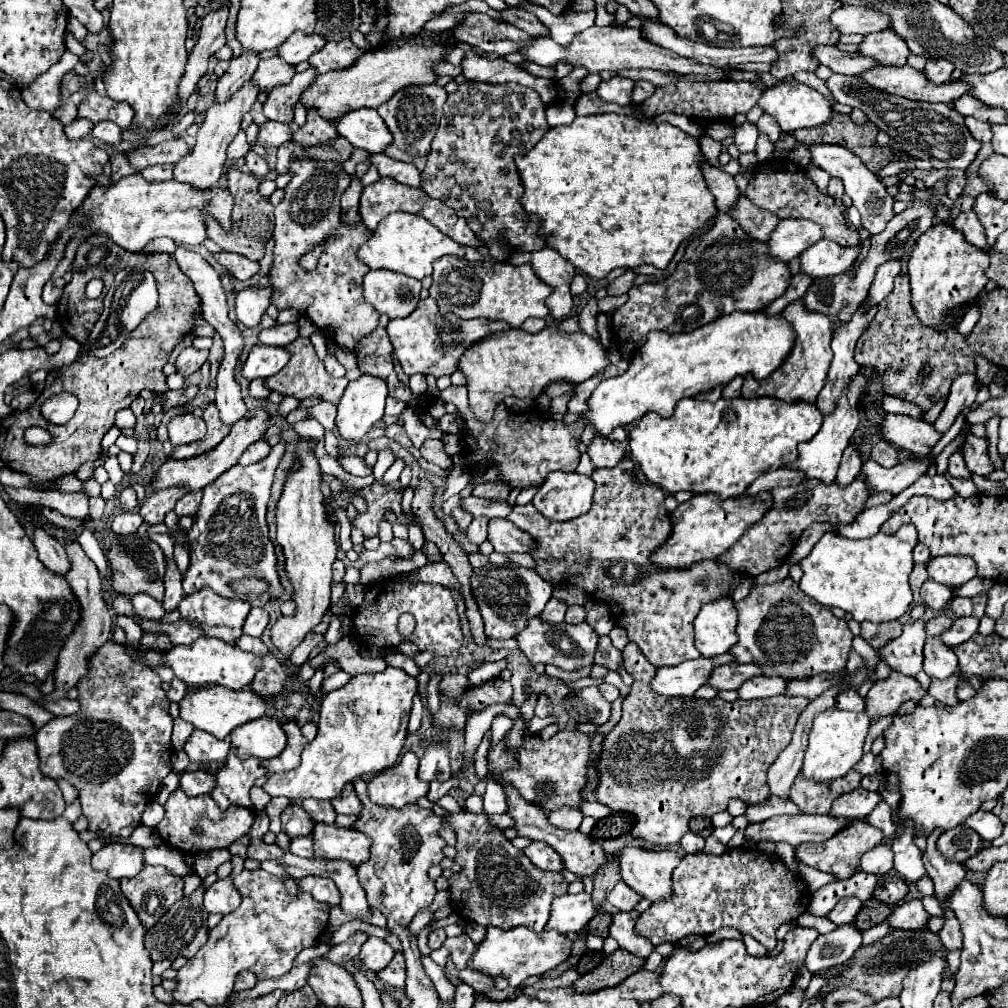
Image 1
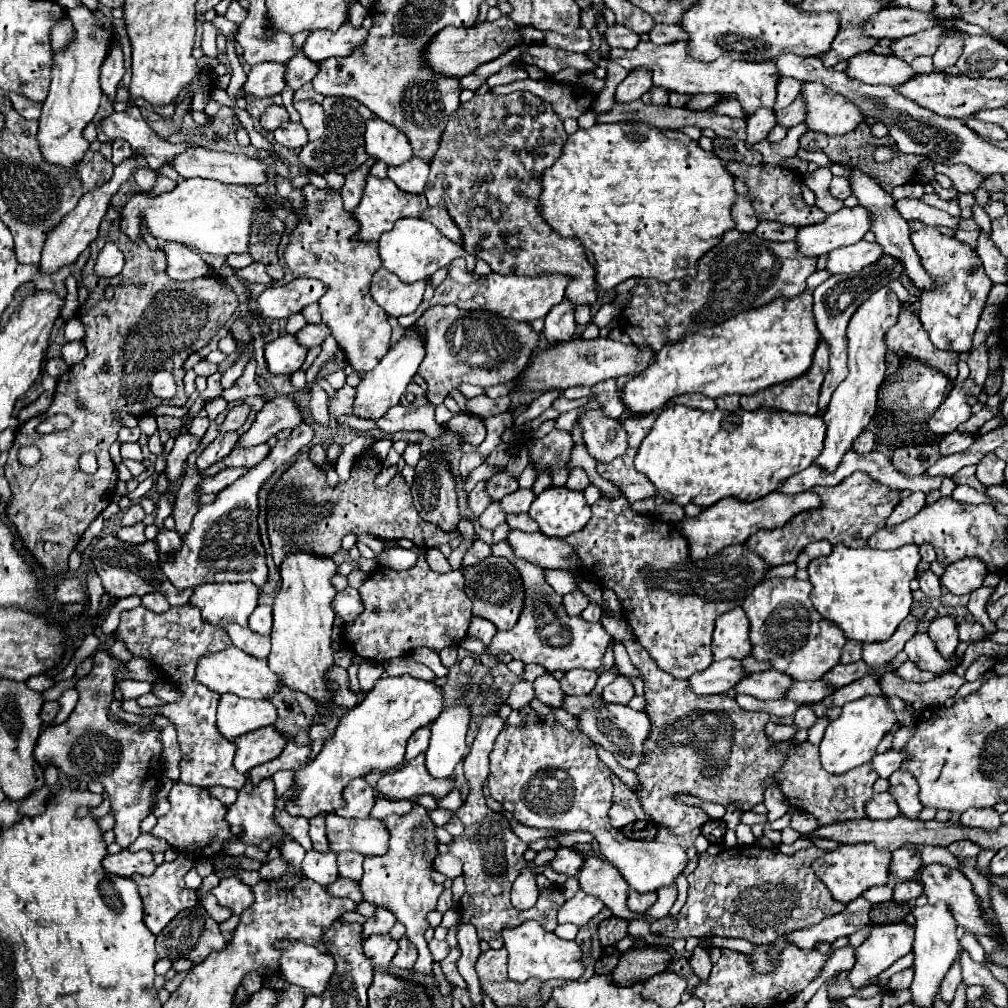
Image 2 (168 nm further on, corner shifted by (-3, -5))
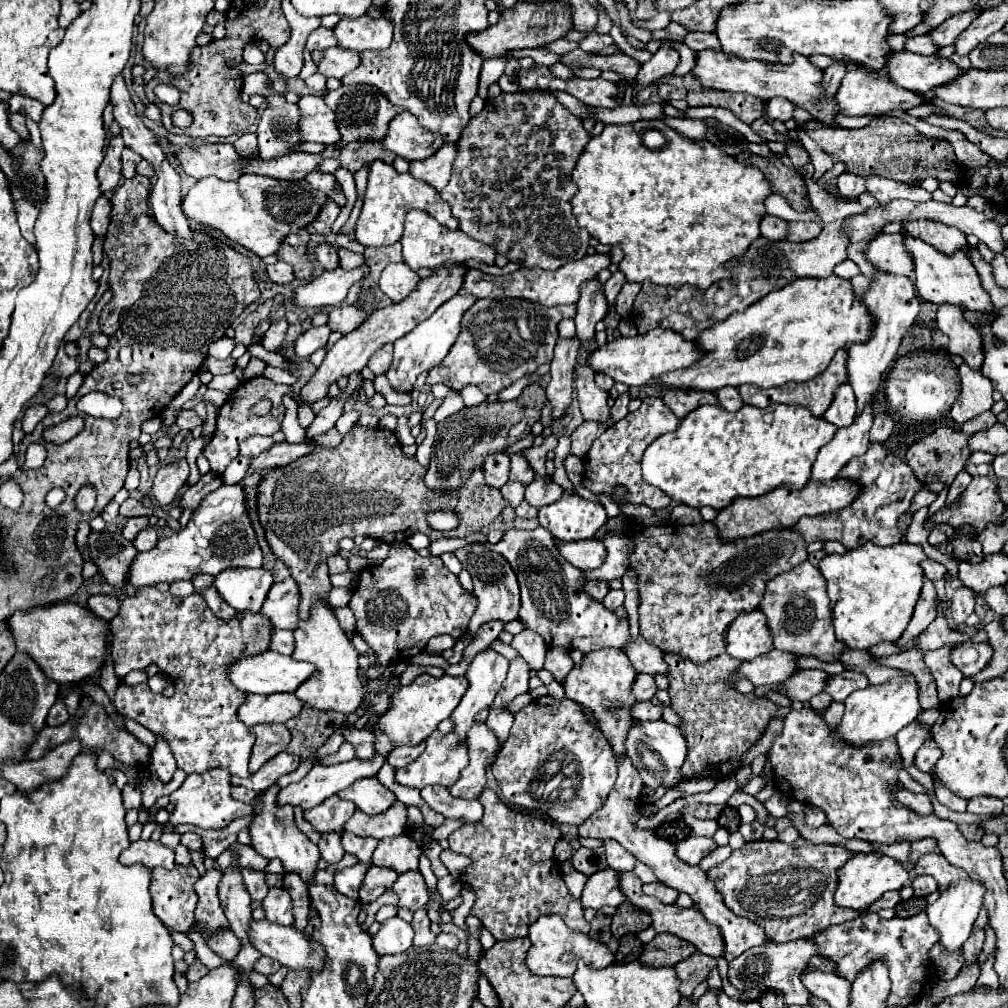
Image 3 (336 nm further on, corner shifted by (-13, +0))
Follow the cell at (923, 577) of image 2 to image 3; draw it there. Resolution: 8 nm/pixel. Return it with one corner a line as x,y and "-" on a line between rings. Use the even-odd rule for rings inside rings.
932,559
922,561
922,569
924,569
924,577
930,581
938,581
938,579
946,577
946,567
942,563
932,561

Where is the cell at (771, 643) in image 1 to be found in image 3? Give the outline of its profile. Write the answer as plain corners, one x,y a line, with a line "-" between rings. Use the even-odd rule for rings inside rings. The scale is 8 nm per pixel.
808,561
768,581
760,611
768,619
768,629
774,637
776,649
786,649
788,653
798,655
812,655
822,661
838,661
838,653
846,649
846,645
834,637
830,603
826,597
826,579
822,577
820,569
812,567

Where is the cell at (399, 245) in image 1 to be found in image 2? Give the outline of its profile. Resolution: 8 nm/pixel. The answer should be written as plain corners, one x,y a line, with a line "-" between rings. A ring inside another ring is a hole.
400,218
390,232
382,234
378,244
380,244
382,266
394,272
402,282
408,282
408,284
416,280
424,280
426,276
432,276
436,270
448,266
454,258
464,258
468,264
468,270
474,270
476,266
474,256
468,256
460,244
444,238
440,230
436,230
430,222
422,218

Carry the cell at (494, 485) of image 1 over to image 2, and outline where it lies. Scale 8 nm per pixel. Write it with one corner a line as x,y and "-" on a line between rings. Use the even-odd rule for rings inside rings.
506,470
494,474
488,482
486,482
486,492
490,494
492,500
502,500
504,496
512,494
518,490
518,480
514,476
510,476

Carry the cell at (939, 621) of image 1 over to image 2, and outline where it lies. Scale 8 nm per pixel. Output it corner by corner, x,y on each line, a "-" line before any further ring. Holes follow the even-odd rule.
960,622
958,636
962,642
980,642
980,640
986,640
986,636
990,636
990,632
986,632
984,626
978,622

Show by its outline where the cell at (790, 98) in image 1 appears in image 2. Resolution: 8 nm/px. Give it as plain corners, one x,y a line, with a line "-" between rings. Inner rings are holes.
808,82
802,86
802,92
808,110
806,124
814,132
848,134
864,120
864,114
856,104
824,84

